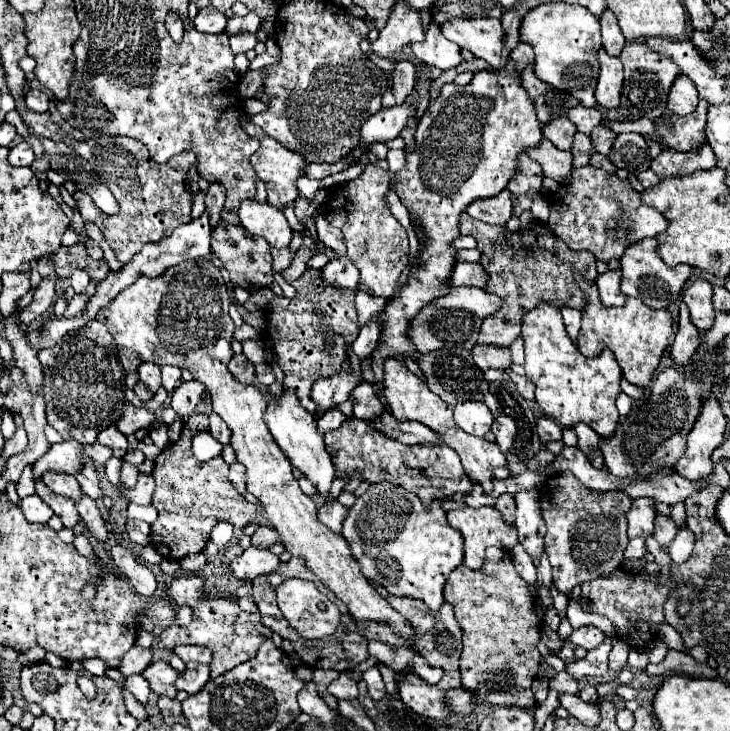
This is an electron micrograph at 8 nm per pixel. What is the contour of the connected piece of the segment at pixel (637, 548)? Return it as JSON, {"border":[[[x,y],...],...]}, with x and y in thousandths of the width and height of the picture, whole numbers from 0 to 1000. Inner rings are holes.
{"border":[[[868,736],[860,741],[860,750],[855,752],[855,766],[868,766],[868,763],[882,763],[885,747],[879,736]]]}

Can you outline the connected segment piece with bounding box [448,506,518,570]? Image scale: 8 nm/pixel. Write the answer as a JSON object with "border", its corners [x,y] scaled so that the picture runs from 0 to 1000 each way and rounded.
{"border":[[[677,692],[616,698],[614,717],[633,728],[636,772],[647,780],[660,774],[663,752],[668,747],[701,752],[710,741],[707,720],[693,717]]]}

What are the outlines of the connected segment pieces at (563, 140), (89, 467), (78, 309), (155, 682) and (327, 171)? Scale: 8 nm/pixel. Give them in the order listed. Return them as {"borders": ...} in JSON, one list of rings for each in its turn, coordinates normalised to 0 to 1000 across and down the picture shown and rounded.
{"borders":[[[[773,159],[773,161],[759,161],[756,167],[751,167],[751,172],[742,172],[742,181],[745,189],[751,189],[762,202],[781,205],[789,172]]],[[[123,627],[115,632],[115,643],[110,648],[104,648],[104,657],[107,657],[110,668],[115,670],[115,676],[121,676],[123,681],[132,684],[132,681],[140,679],[134,651],[132,651],[132,643],[129,643],[129,632]]],[[[123,386],[115,399],[101,402],[101,408],[96,410],[96,416],[93,416],[93,421],[90,421],[90,430],[82,432],[82,435],[104,435],[104,432],[115,430],[118,419],[121,419],[121,408],[126,408],[126,399],[132,399],[132,391],[134,391],[134,389],[137,389],[137,386]]],[[[216,903],[216,906],[208,906],[197,919],[195,925],[205,933],[205,941],[208,947],[214,947],[216,952],[230,952],[230,955],[238,955],[241,952],[241,925],[244,919],[225,903]]],[[[468,216],[468,219],[460,222],[460,224],[419,224],[416,241],[419,241],[419,244],[430,244],[430,246],[441,246],[441,244],[447,244],[447,241],[452,241],[452,238],[468,235],[468,233],[471,233],[471,224],[477,224],[474,216]]]]}

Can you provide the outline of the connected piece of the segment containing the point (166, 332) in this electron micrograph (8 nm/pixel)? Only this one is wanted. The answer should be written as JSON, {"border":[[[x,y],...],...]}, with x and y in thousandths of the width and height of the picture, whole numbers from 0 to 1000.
{"border":[[[252,356],[211,383],[192,378],[142,419],[132,438],[145,443],[156,460],[173,509],[189,506],[195,495],[211,495],[216,501],[233,498],[258,503],[266,520],[282,528],[290,542],[290,561],[312,580],[318,591],[315,607],[323,616],[326,632],[337,637],[340,673],[359,687],[367,714],[384,731],[384,741],[392,752],[400,761],[419,763],[422,777],[477,829],[482,845],[532,851],[542,867],[564,876],[564,859],[496,788],[493,772],[482,763],[468,731],[458,731],[433,709],[433,689],[411,670],[400,648],[400,635],[386,621],[362,577],[362,561],[367,555],[362,536],[326,523],[315,512],[312,495],[321,487],[321,440],[312,432],[312,421],[315,405],[296,361],[290,356]]]}

